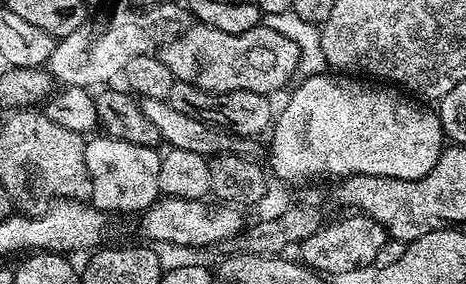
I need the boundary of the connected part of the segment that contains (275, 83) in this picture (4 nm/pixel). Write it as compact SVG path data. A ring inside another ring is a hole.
M258 24L247 32L232 34L223 32L219 28L192 25L181 37L171 40L159 50L159 57L163 64L173 73L178 82L186 82L195 88L203 88L207 92L259 92L266 96L273 96L276 90L281 90L301 69L301 53L295 44L295 40L287 40L283 32L275 32L275 28L267 28L264 24Z

